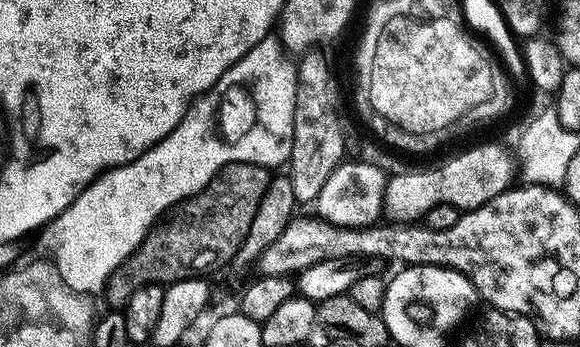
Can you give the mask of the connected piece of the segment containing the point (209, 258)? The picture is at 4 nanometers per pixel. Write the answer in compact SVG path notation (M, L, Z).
M246 162L228 164L200 193L181 201L176 207L169 208L149 230L148 236L141 242L141 245L110 274L105 284L103 297L107 307L112 310L124 309L130 294L134 294L134 290L147 284L167 286L191 276L200 276L211 264L227 265L231 262L236 251L242 246L246 234L250 234L250 222L254 222L254 214L258 214L258 202L262 202L266 194L269 179L269 169L261 164L247 164Z

